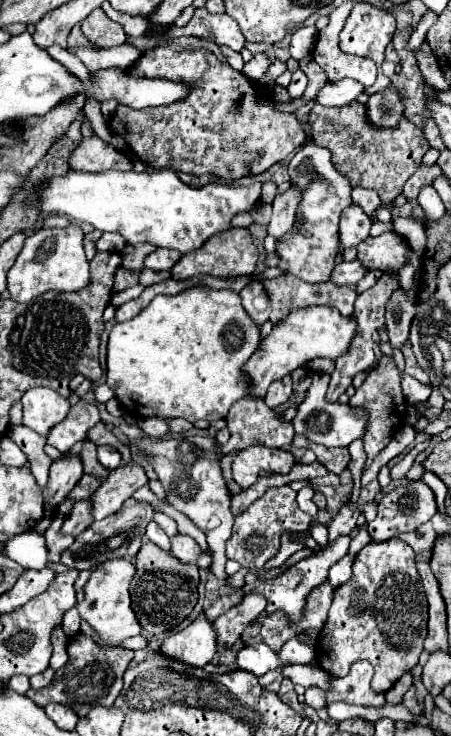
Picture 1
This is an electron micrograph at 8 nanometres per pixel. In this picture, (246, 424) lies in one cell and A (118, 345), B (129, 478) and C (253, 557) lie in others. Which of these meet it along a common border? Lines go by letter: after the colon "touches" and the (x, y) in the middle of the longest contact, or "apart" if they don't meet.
A: touches (234, 403)
B: apart
C: apart

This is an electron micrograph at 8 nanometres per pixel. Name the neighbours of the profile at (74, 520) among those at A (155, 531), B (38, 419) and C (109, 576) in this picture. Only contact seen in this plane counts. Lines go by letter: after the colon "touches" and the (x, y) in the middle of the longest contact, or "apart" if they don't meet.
A: apart
B: apart
C: apart

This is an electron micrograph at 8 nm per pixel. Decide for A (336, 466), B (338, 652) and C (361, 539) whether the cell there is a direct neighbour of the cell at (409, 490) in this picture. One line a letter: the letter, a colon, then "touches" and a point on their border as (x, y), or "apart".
A: apart
B: touches (384, 541)
C: touches (369, 534)

